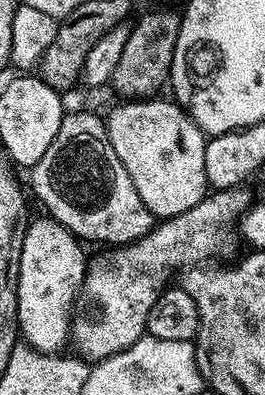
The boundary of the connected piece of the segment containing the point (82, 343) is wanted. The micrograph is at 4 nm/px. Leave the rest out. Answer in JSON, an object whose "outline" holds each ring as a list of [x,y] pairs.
{"outline":[[[238,188],[210,193],[202,198],[199,204],[195,204],[195,208],[174,218],[158,221],[153,229],[142,235],[141,238],[102,249],[105,250],[102,254],[97,254],[94,258],[90,257],[85,267],[85,273],[79,282],[79,293],[75,298],[75,313],[71,318],[71,342],[73,340],[77,345],[78,352],[76,351],[76,353],[82,359],[90,358],[90,360],[85,360],[96,364],[104,361],[105,358],[112,357],[113,354],[123,352],[143,337],[146,333],[145,325],[149,315],[146,303],[150,299],[159,297],[161,291],[170,285],[169,277],[176,270],[185,272],[196,267],[200,263],[197,262],[200,258],[209,258],[212,254],[223,253],[232,244],[235,227],[247,210],[247,203],[245,204],[249,198],[247,191],[248,189]]]}

